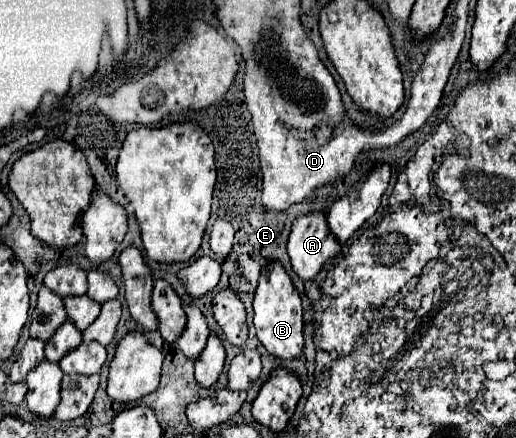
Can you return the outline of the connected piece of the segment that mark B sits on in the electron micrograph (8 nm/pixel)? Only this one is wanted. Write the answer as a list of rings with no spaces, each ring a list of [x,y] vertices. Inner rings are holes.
[[[269,261],[261,269],[259,285],[255,291],[253,299],[253,309],[255,309],[255,329],[257,337],[263,343],[263,347],[275,357],[289,361],[297,359],[303,353],[303,317],[301,317],[301,297],[291,281],[291,277],[285,273],[283,265],[279,261]]]

